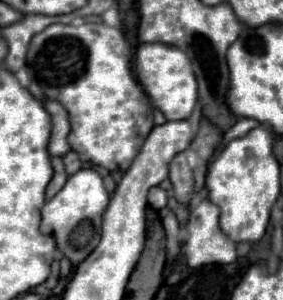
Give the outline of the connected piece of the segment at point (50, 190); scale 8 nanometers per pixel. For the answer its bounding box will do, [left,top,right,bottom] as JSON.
[45,157,67,201]

